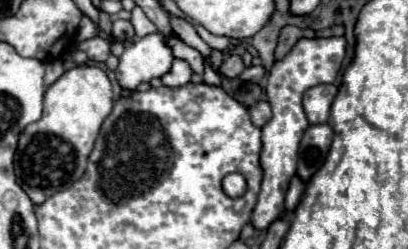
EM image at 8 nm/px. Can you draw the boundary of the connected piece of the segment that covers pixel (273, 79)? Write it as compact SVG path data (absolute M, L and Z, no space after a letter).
M332 36L332 38L300 38L296 46L282 58L274 60L272 68L268 70L268 102L272 106L272 120L262 128L262 154L260 164L264 170L262 190L258 194L258 204L252 212L252 224L258 230L266 230L282 212L284 212L284 196L288 184L296 172L298 160L298 146L302 140L304 130L310 126L308 118L302 108L302 94L318 84L332 84L340 72L340 66L346 58L346 38Z

